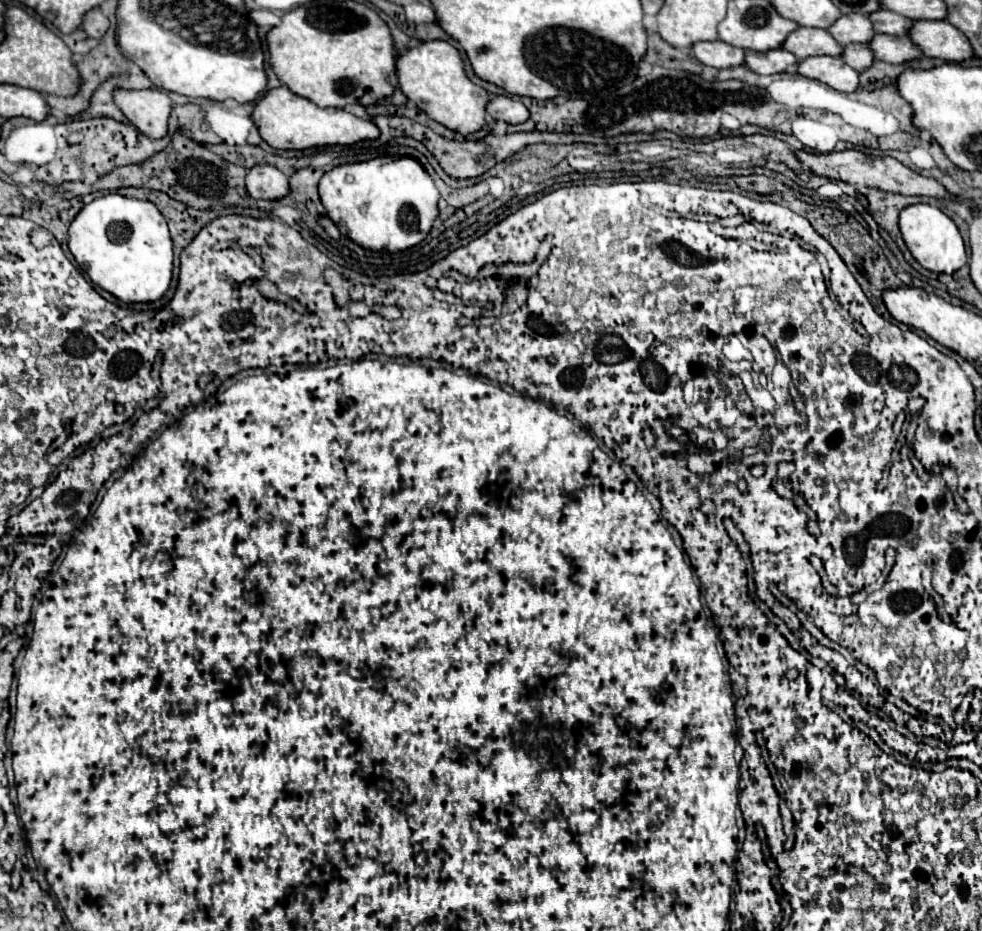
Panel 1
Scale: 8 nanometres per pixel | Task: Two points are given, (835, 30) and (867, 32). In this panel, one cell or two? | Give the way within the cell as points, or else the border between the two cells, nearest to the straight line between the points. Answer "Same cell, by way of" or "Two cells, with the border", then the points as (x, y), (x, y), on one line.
Same cell, by way of (851, 28)

